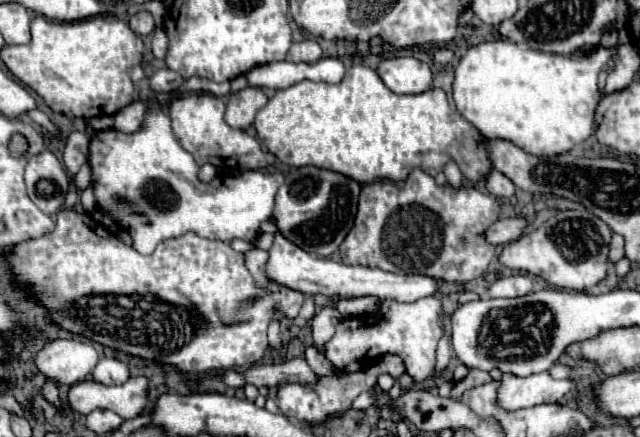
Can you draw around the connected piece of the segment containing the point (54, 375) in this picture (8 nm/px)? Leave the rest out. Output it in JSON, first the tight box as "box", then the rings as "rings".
{"box":[37,340,99,386],"rings":[[[53,340],[37,354],[37,368],[59,384],[73,386],[87,380],[99,362],[99,354],[93,344],[79,340]]]}

